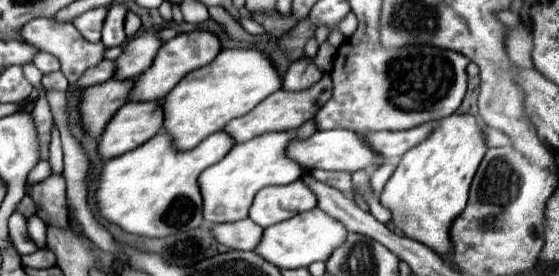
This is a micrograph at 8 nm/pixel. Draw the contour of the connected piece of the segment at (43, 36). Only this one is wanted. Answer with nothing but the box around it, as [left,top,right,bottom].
[21,18,105,96]

